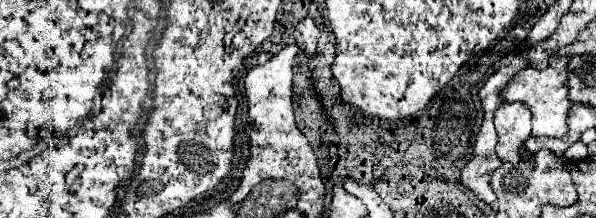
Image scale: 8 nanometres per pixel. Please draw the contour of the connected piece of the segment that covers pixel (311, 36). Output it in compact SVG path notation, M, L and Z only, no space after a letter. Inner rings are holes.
M305 17L303 21L297 23L295 29L295 39L297 43L311 55L317 49L317 41L319 41L319 27L311 17Z

